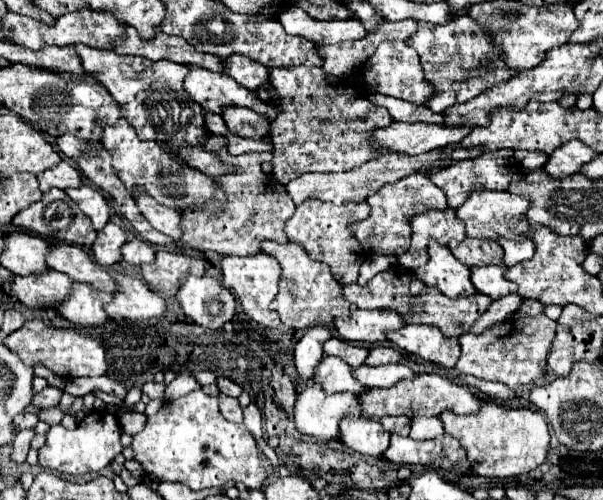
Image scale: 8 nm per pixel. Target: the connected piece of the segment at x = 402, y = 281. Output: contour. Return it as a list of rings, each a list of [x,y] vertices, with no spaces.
[[[392,266],[380,274],[376,274],[372,280],[368,280],[364,286],[360,284],[350,284],[342,288],[344,296],[356,304],[358,308],[366,310],[394,310],[398,312],[406,324],[430,324],[442,330],[448,338],[458,338],[460,334],[466,334],[474,320],[482,316],[488,306],[492,304],[492,298],[486,298],[482,294],[472,294],[472,296],[462,296],[462,298],[448,298],[440,290],[426,286],[420,282],[410,270],[402,266]]]

